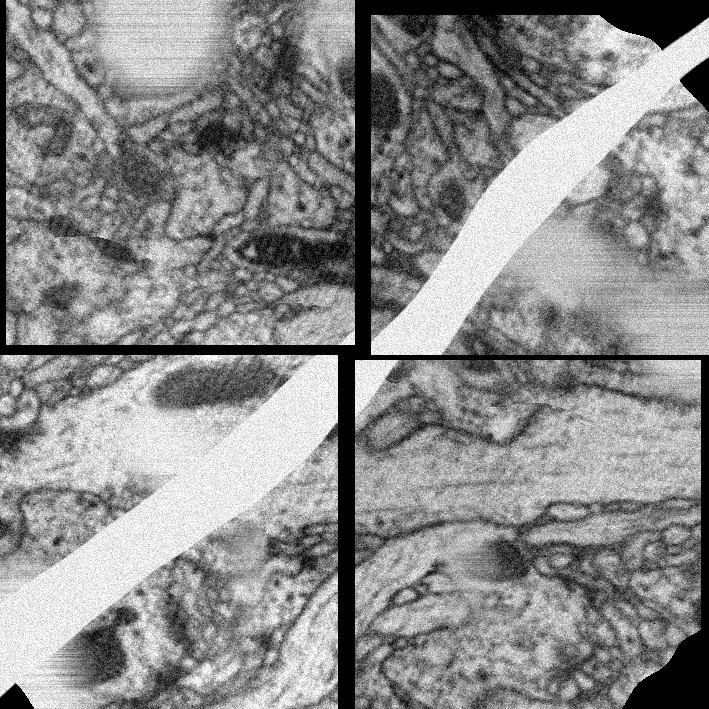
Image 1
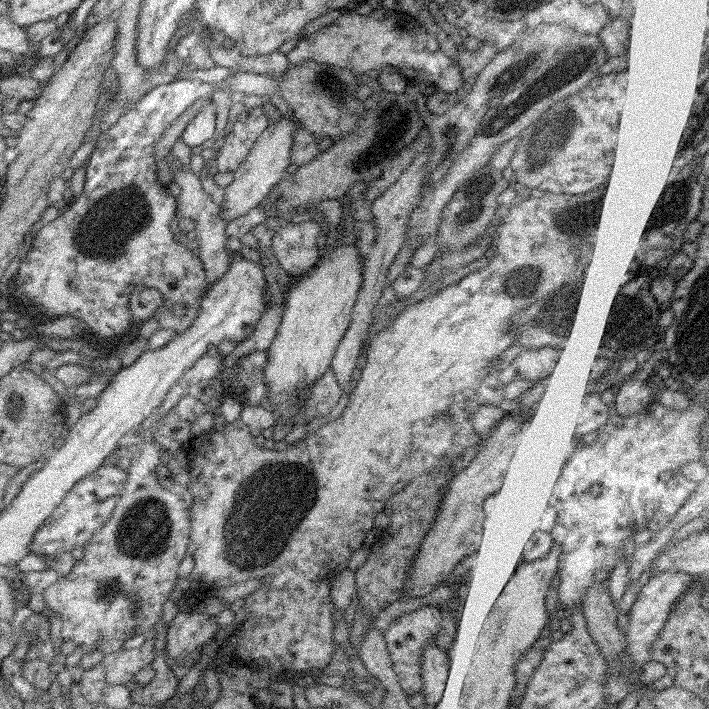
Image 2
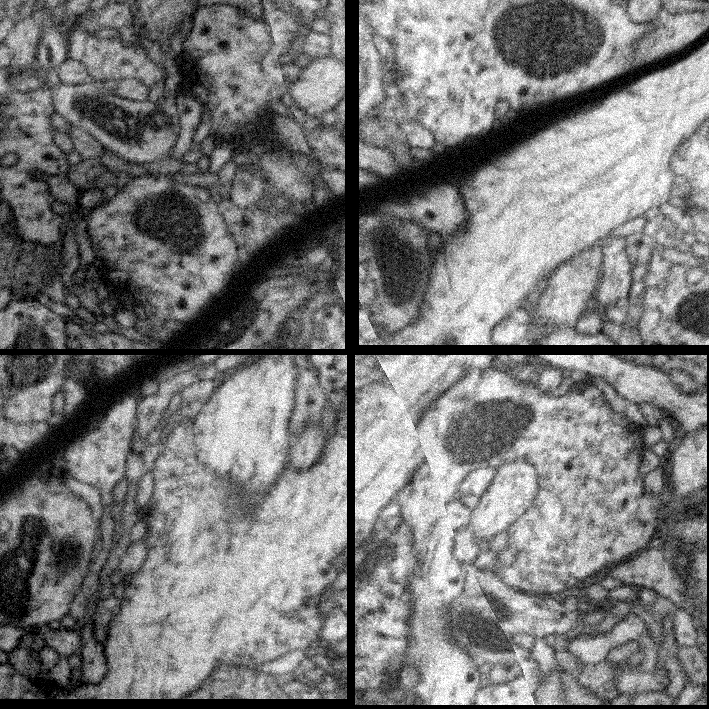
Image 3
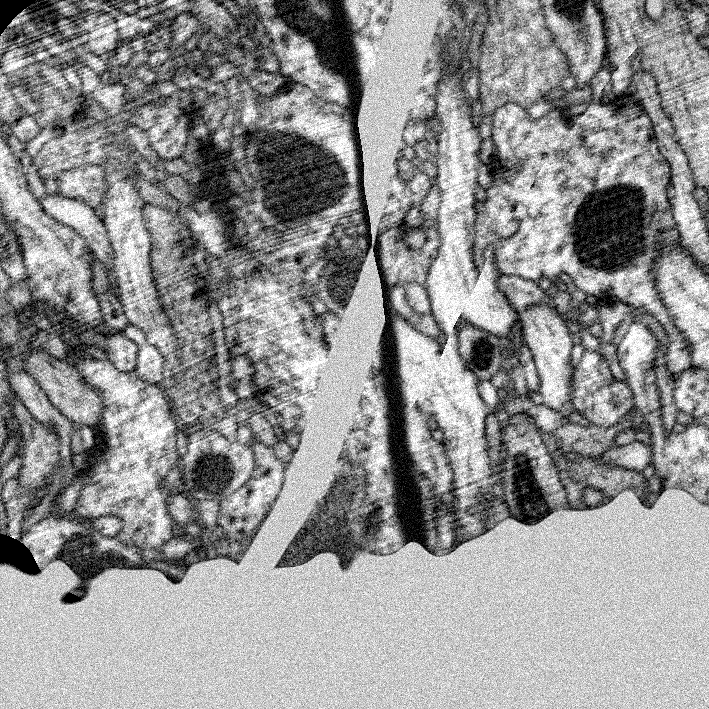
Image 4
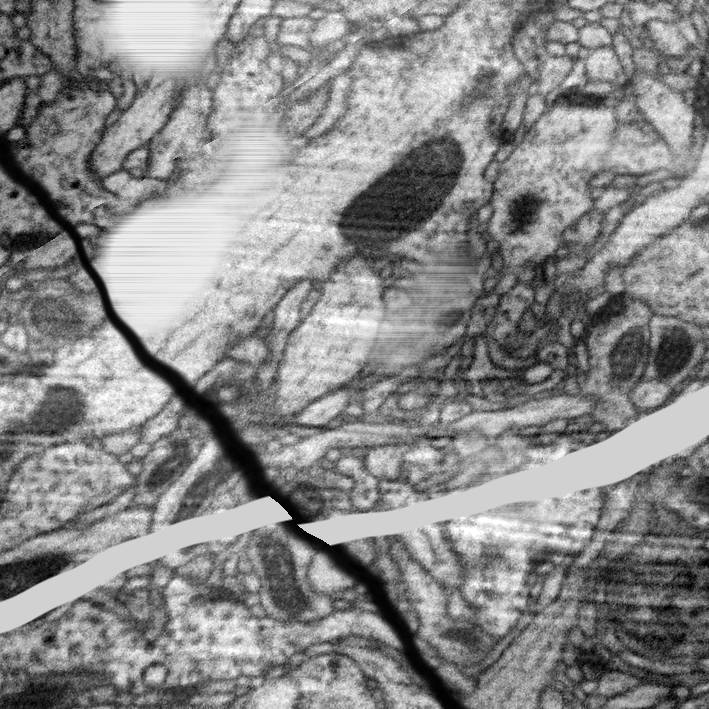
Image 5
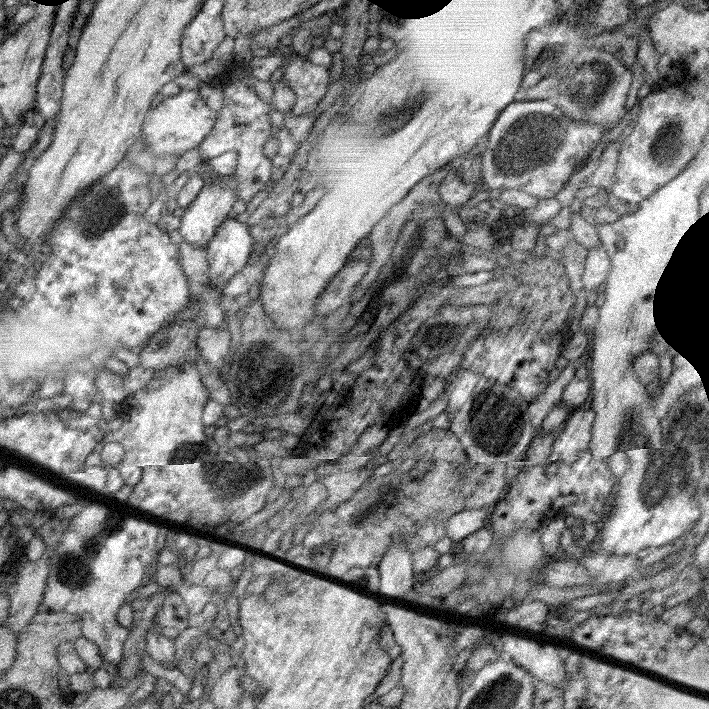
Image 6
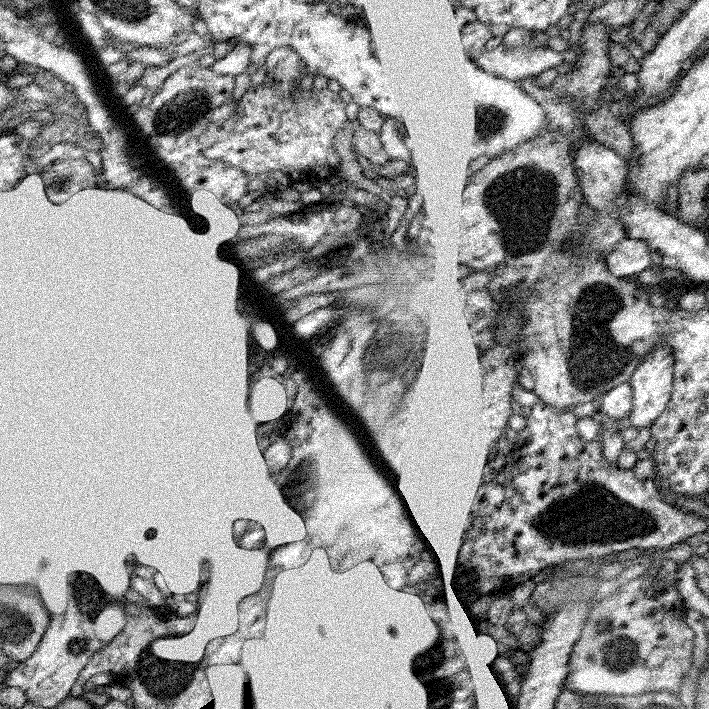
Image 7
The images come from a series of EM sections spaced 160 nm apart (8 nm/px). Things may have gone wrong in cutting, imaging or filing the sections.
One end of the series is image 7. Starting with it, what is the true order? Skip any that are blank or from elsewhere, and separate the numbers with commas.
7, 3, 1, 5, 2, 4, 6

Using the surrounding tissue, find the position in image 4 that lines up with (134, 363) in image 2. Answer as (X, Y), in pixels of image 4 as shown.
(481, 180)

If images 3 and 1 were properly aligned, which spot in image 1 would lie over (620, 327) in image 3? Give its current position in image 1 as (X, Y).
(636, 574)

